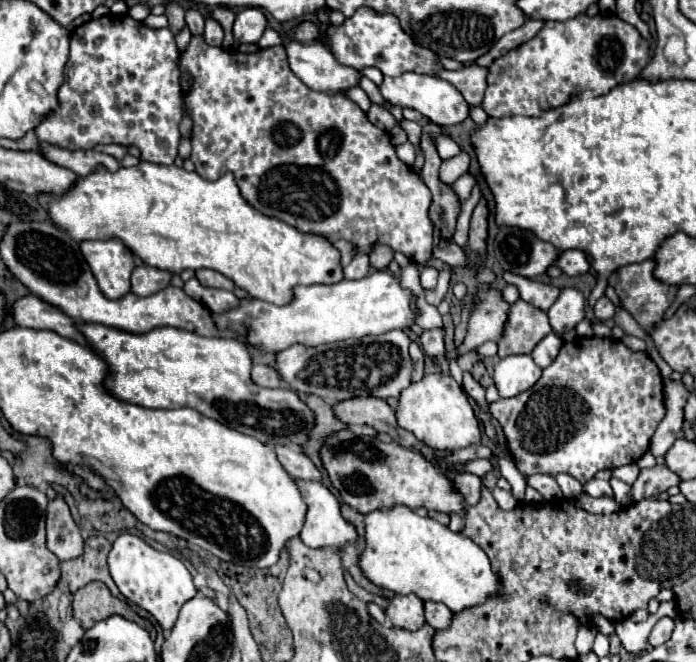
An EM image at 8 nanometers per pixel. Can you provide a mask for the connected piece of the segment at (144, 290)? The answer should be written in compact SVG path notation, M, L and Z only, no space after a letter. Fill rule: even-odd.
M144 264L132 272L132 292L138 296L148 296L166 288L170 280L172 280L172 272Z

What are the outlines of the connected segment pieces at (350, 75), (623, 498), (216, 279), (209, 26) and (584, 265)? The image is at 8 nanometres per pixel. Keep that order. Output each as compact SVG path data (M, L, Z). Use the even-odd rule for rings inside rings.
M290 42L286 44L286 52L292 72L312 90L344 94L346 90L360 86L360 70L338 64L330 50L322 44Z
M610 478L610 484L612 484L612 490L614 490L614 498L616 502L622 506L622 508L628 508L632 504L632 498L630 498L630 486L616 480L616 478Z
M198 270L196 278L206 288L222 288L222 290L230 290L230 292L236 288L236 284L230 278L226 278L224 274L220 274L216 270Z
M210 14L206 16L206 28L204 28L204 38L210 46L220 46L222 38L224 38L224 30L222 26L218 26L218 22L214 22L214 18L210 18Z
M564 250L558 256L558 266L568 274L568 276L576 276L576 274L584 274L590 270L590 262L586 258L586 254L582 254L582 250Z

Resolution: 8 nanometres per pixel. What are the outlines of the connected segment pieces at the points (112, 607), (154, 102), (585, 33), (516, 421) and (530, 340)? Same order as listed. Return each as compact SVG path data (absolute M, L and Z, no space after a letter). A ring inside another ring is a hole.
M90 582L90 584L82 586L82 588L78 588L76 594L74 594L74 604L72 606L74 606L74 618L80 622L82 628L90 628L92 622L104 620L104 618L108 618L112 614L120 614L120 616L124 616L128 620L138 622L140 626L144 626L150 632L152 638L156 638L154 626L148 620L140 618L128 606L128 602L124 602L120 598L114 598L104 582Z
M106 14L98 20L90 20L82 26L78 26L72 36L70 36L70 58L64 70L64 84L58 90L58 100L60 100L60 108L50 114L48 118L44 118L40 122L40 126L36 128L36 134L42 142L48 142L52 146L58 148L66 148L66 150L92 150L96 144L122 144L122 146L136 146L140 150L140 160L144 162L156 162L156 164L174 164L176 156L178 156L178 142L180 142L180 130L178 124L184 116L182 112L182 88L180 88L180 70L178 70L178 46L174 40L174 34L170 28L160 28L160 30L152 30L142 22L136 22L134 18L130 18L128 14Z
M576 16L566 22L546 22L542 32L536 34L530 42L510 50L506 56L500 56L492 62L488 70L488 88L482 102L482 108L492 118L510 118L510 116L540 116L546 110L558 108L570 102L574 96L586 92L590 96L608 94L612 88L624 82L632 82L644 68L644 40L638 30L620 20L618 16Z
M574 338L560 348L556 360L544 368L542 378L526 392L490 404L490 412L504 426L508 448L524 474L570 474L578 482L590 480L598 470L618 468L642 458L658 424L666 416L664 380L646 352L632 352L614 338Z
M516 300L510 308L510 318L504 336L498 340L500 358L510 354L530 354L534 346L552 332L548 314L530 306L528 302Z

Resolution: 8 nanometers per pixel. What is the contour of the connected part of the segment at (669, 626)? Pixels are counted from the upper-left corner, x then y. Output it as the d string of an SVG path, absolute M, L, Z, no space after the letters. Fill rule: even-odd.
M666 616L666 618L660 618L660 620L654 624L648 642L650 642L652 646L660 646L660 644L664 644L664 642L670 638L672 630L674 630L674 620L668 618L668 616Z

